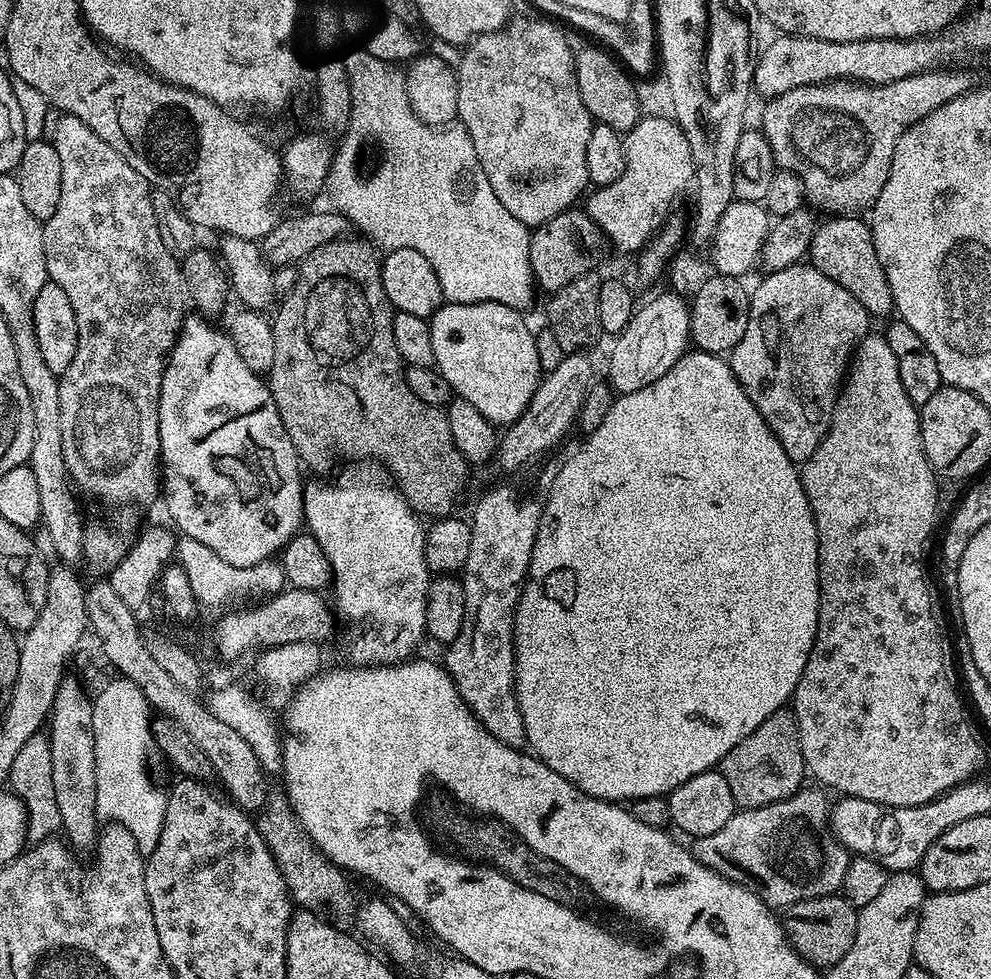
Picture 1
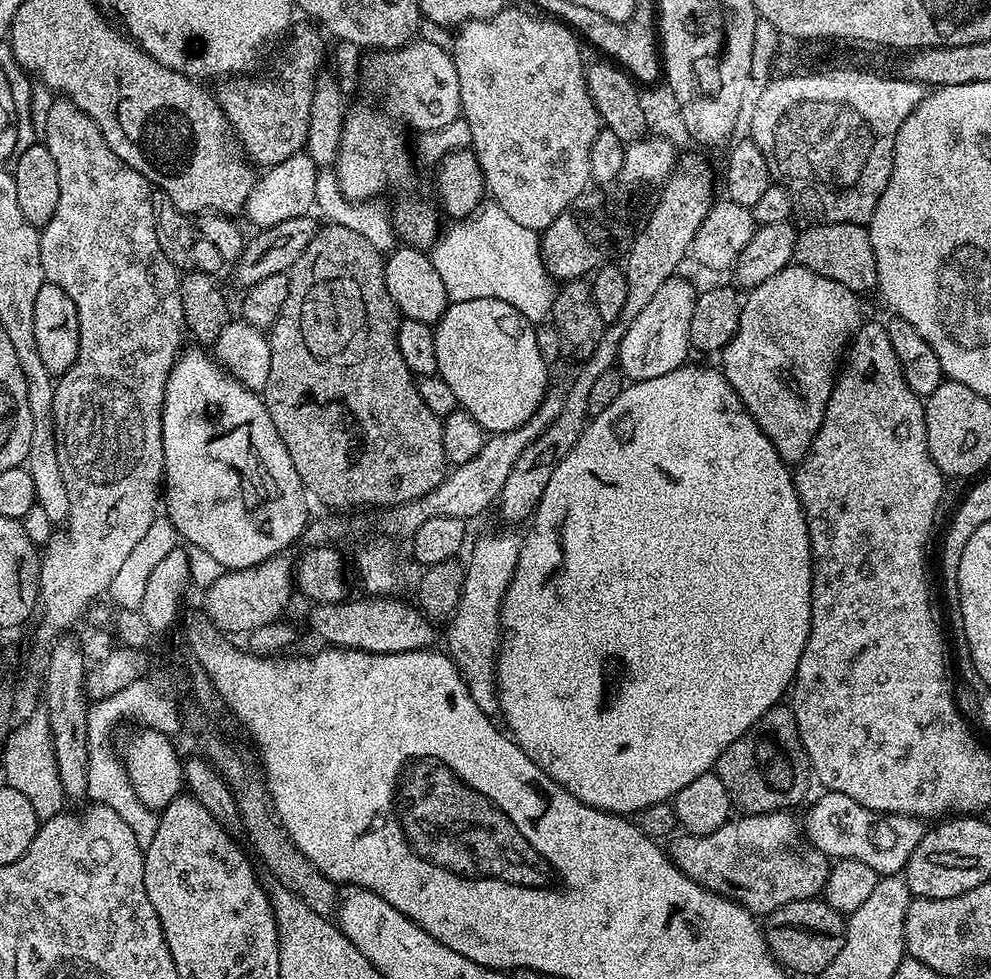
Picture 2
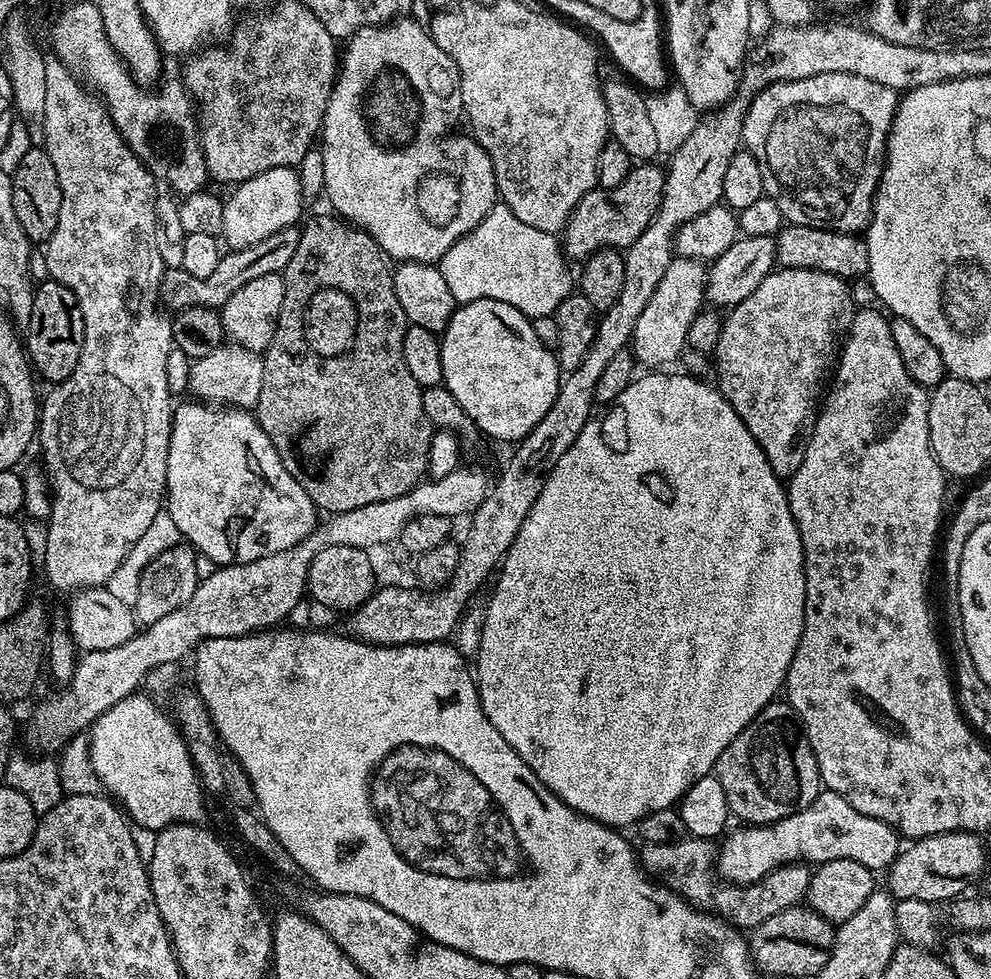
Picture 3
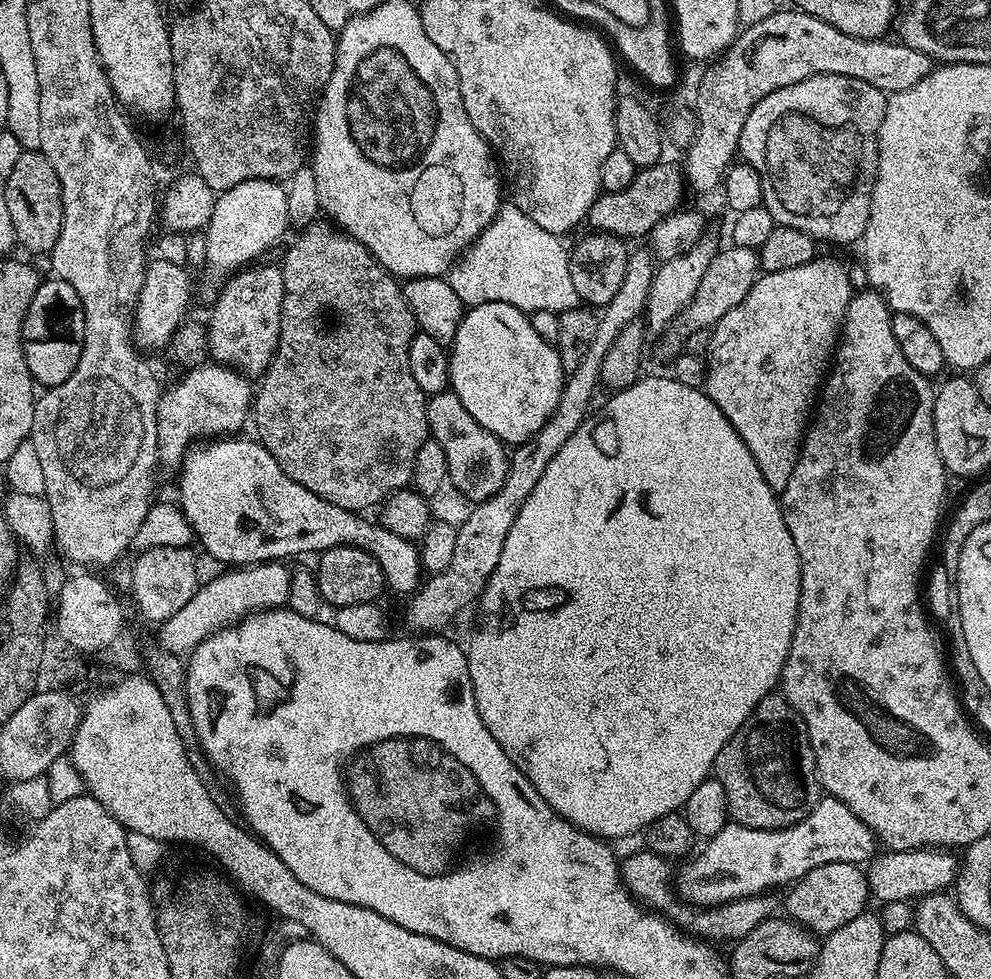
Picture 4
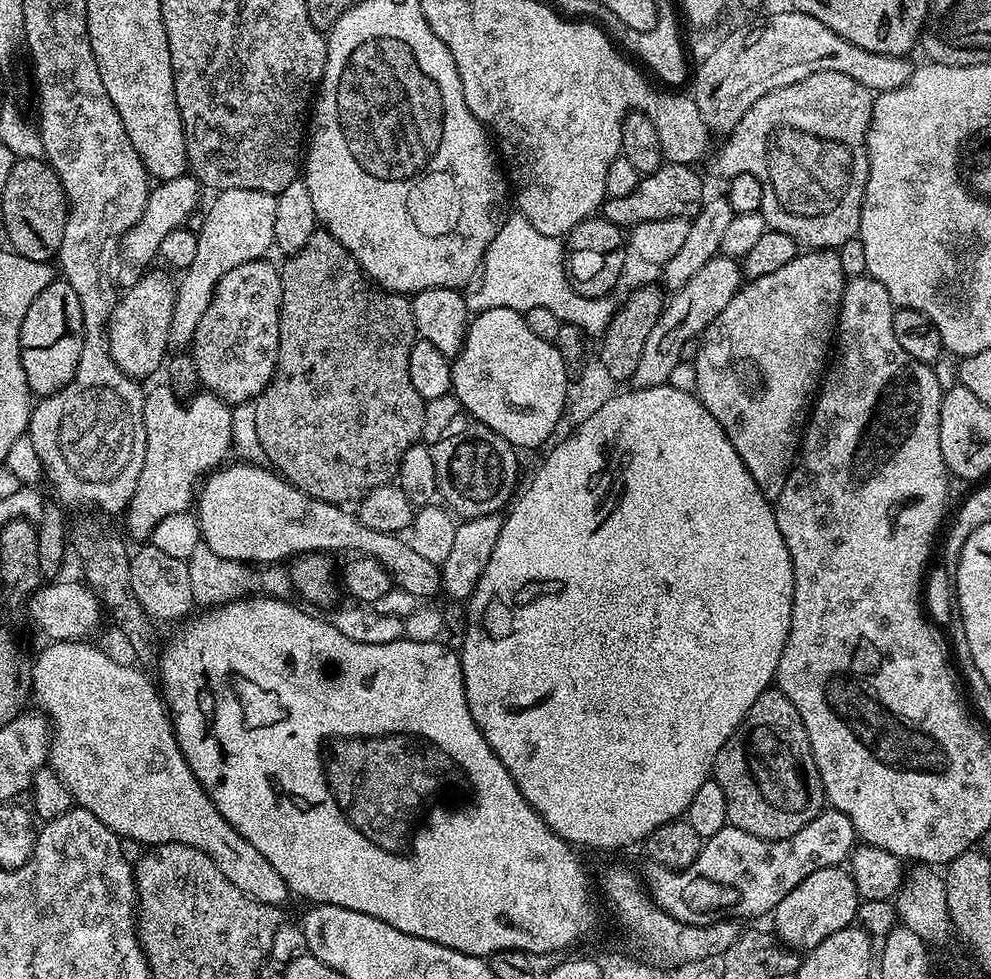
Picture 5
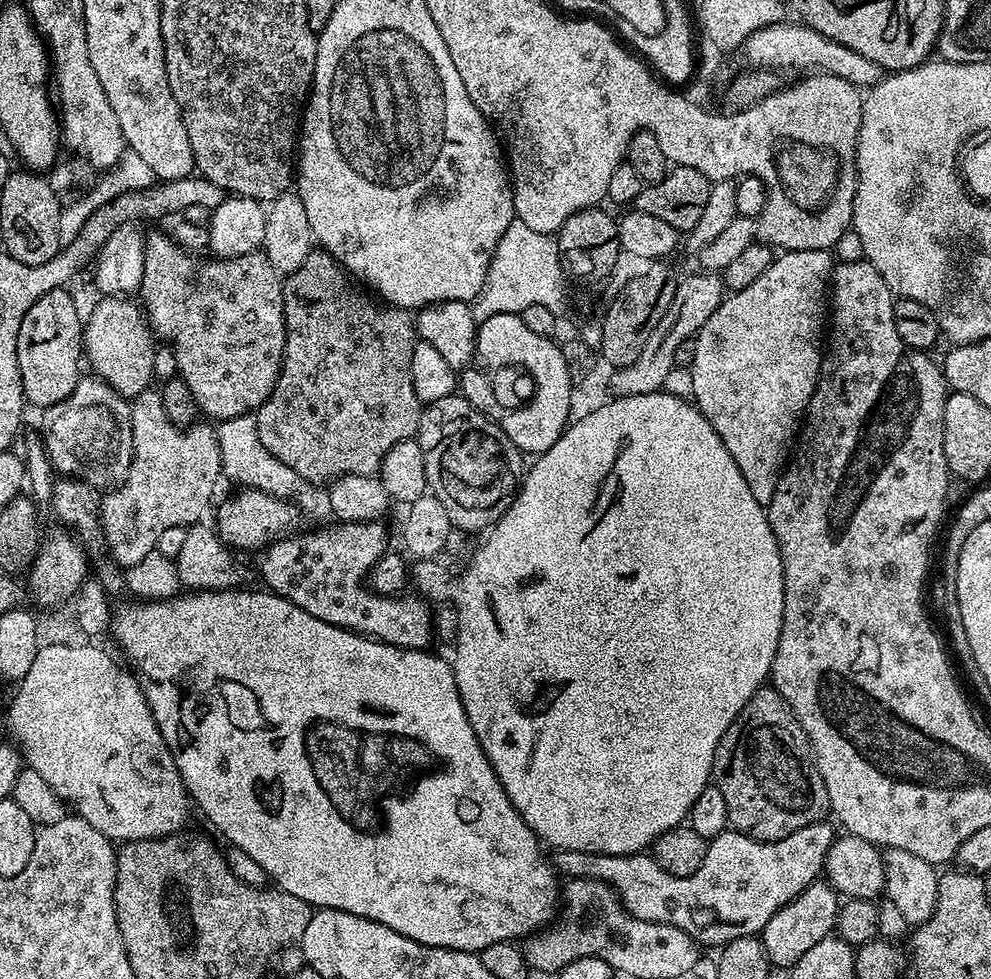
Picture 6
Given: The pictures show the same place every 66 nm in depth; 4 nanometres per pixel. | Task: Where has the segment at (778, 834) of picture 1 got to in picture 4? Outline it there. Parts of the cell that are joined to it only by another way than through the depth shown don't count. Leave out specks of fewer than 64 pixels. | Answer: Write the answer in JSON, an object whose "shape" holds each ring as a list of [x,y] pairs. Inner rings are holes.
{"shape":[[[647,850],[639,851],[632,852],[620,860],[620,876],[624,884],[645,908],[661,914],[667,913],[685,933],[709,942],[720,942],[716,940],[735,942],[746,938],[746,934],[750,934],[750,930],[754,930],[754,926],[758,926],[763,920],[773,919],[775,912],[772,911],[778,908],[778,900],[775,900],[775,895],[772,894],[742,898],[729,904],[717,904],[716,907],[704,911],[693,910],[687,903],[677,899],[673,889],[672,892],[668,889],[668,875],[671,874],[673,865],[663,856]]]}

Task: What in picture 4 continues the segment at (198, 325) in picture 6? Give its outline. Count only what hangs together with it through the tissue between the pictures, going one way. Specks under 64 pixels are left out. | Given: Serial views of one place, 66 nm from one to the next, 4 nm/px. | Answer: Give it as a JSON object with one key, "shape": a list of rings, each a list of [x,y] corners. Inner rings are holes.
{"shape":[[[250,266],[236,272],[219,289],[212,308],[212,317],[206,320],[208,350],[215,363],[235,368],[249,377],[259,378],[270,366],[280,337],[280,315],[284,297],[284,273],[279,267]]]}

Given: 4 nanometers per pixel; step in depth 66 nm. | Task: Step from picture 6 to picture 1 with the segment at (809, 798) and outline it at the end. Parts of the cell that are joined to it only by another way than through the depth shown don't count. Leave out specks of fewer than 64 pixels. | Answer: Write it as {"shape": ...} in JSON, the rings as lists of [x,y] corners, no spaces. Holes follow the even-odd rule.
{"shape":[[[791,707],[780,708],[758,730],[746,736],[734,750],[724,755],[718,771],[726,778],[737,809],[761,808],[782,802],[805,787],[806,769],[796,714]]]}

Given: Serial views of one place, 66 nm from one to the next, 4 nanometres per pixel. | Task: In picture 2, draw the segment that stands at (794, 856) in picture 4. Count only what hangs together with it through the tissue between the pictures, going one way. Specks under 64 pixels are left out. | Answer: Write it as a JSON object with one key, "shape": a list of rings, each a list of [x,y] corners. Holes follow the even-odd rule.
{"shape":[[[825,791],[823,795],[813,802],[808,812],[808,824],[806,820],[808,841],[819,852],[825,852],[837,861],[857,860],[873,868],[880,876],[903,873],[922,835],[917,817],[875,812],[854,802],[854,798],[846,798],[846,794]]]}

